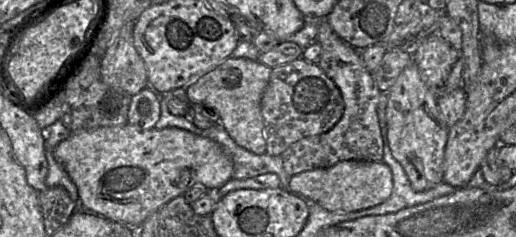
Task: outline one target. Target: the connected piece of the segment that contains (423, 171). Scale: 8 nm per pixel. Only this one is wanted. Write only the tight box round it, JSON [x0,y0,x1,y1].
[387,62,450,191]

